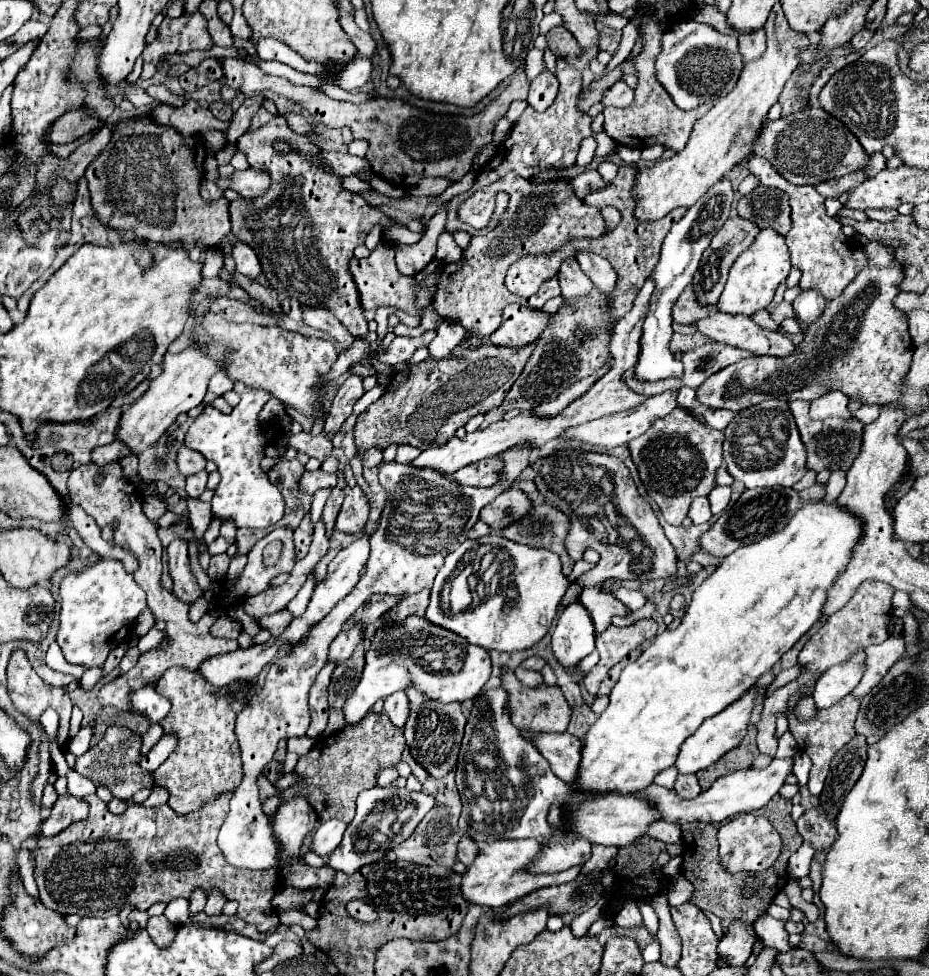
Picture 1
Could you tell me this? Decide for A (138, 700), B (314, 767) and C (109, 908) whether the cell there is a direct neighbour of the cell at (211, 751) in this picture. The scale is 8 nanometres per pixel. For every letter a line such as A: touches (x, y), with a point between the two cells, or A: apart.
A: touches (166, 698)
B: apart
C: touches (195, 810)

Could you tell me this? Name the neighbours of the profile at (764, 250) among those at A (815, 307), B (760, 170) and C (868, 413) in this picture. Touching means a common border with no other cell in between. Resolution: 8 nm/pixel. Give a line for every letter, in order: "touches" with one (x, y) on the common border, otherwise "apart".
A: apart
B: touches (788, 250)
C: apart

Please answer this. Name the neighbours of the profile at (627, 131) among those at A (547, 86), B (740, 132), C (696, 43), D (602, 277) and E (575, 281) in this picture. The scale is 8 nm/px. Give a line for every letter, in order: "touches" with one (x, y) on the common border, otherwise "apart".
A: apart
B: touches (692, 127)
C: touches (664, 87)
D: apart
E: apart

